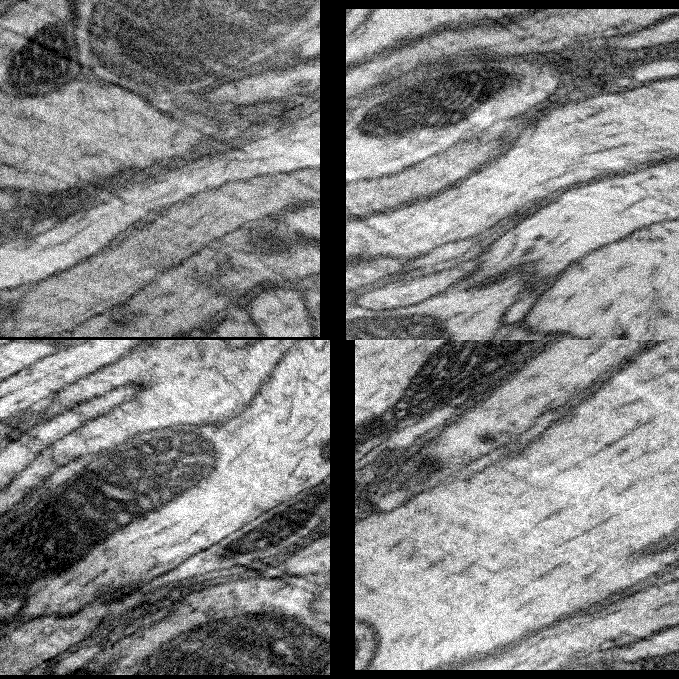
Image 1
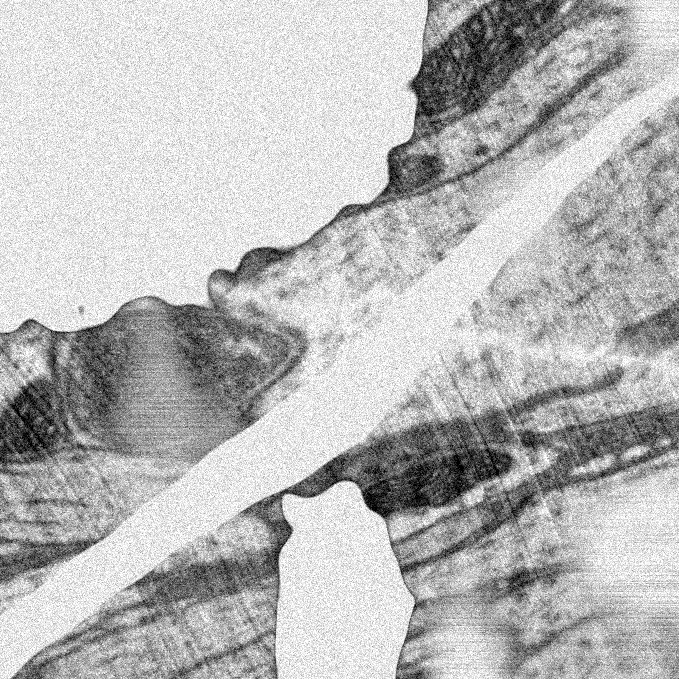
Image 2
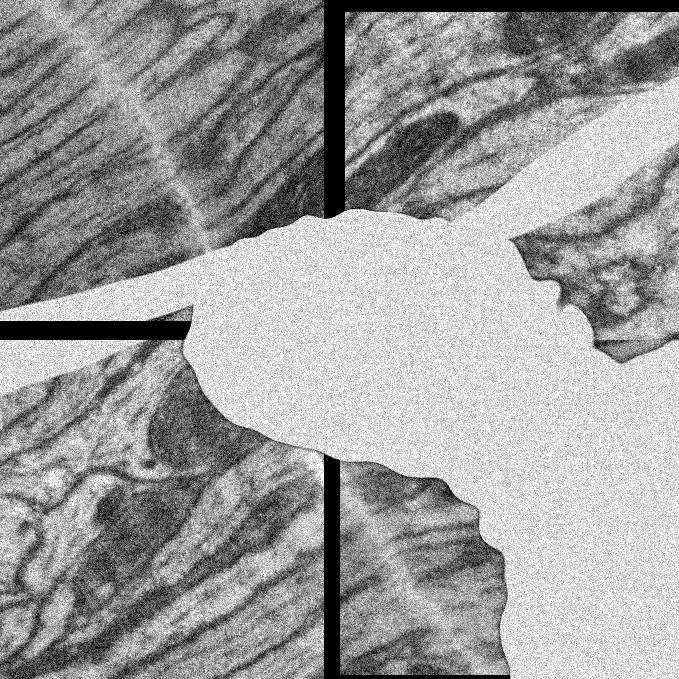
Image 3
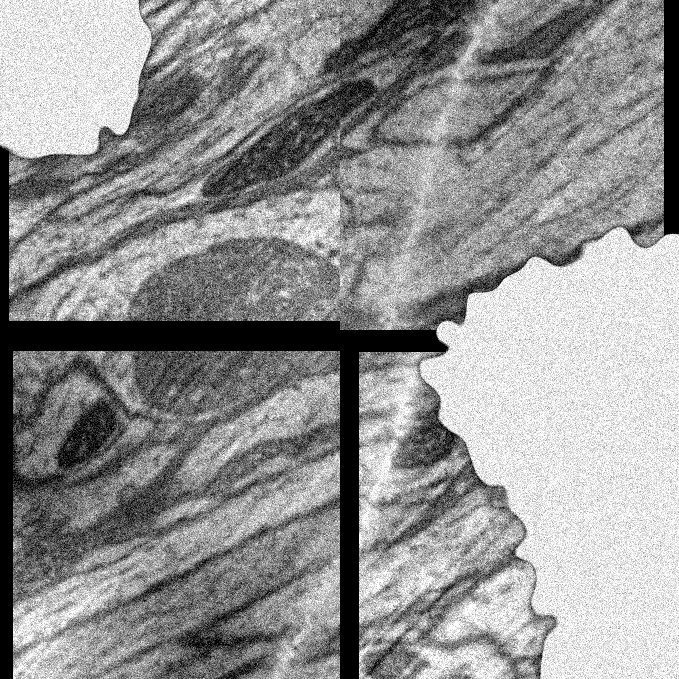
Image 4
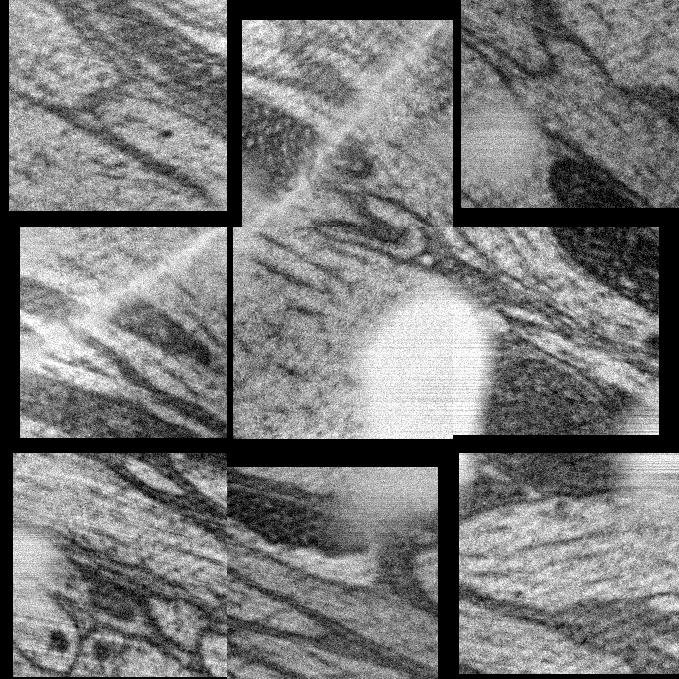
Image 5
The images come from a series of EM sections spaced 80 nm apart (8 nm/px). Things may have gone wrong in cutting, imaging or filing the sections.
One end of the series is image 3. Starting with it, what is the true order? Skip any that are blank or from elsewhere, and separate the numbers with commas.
3, 4, 1, 2, 5

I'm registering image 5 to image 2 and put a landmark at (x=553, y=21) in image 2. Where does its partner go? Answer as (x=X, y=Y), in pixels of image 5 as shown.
(x=152, y=86)

